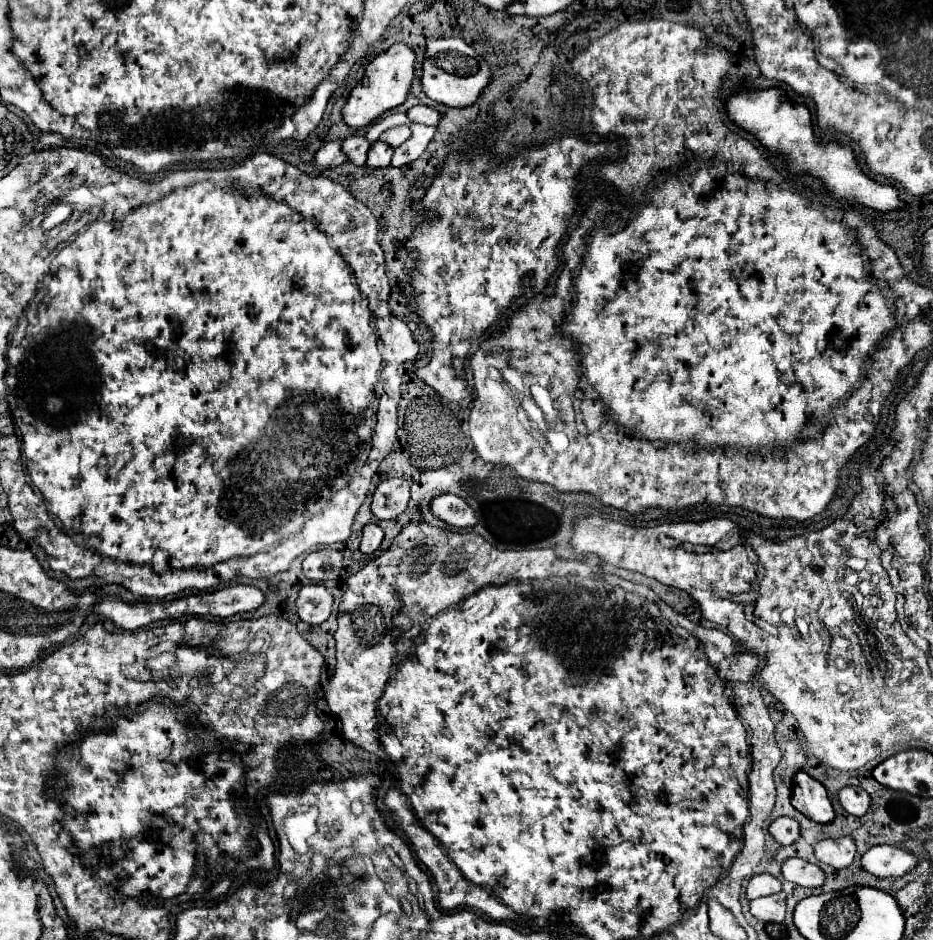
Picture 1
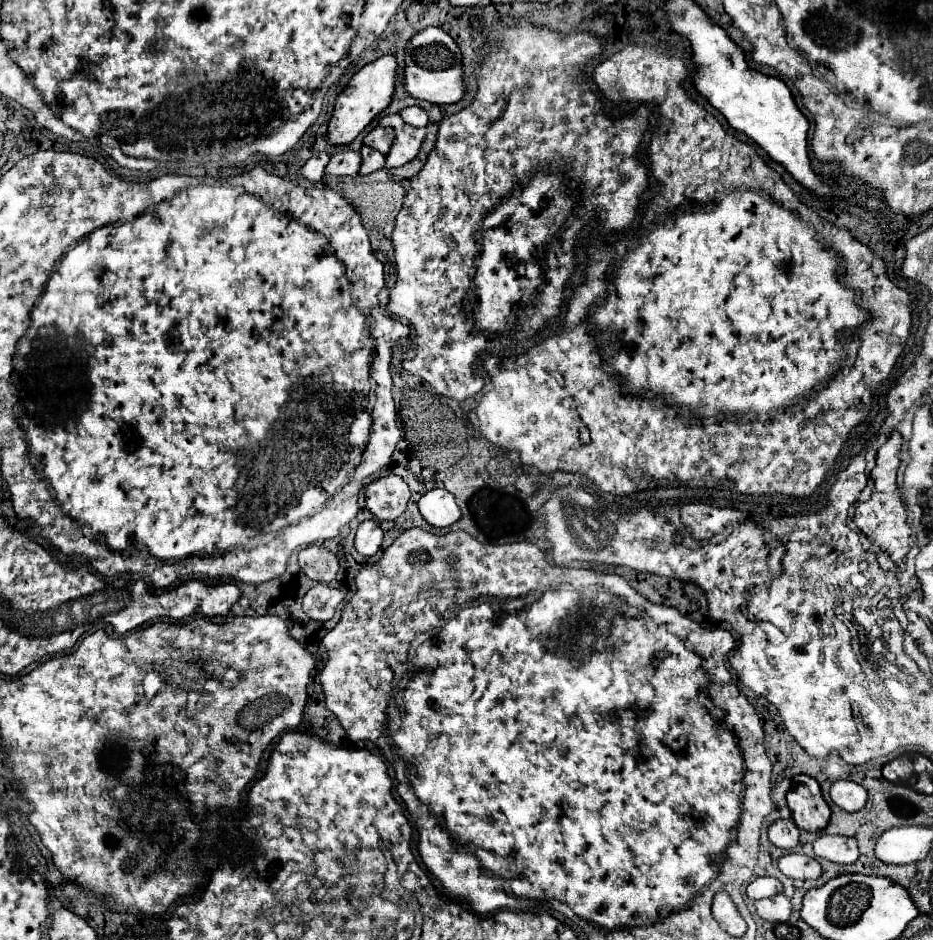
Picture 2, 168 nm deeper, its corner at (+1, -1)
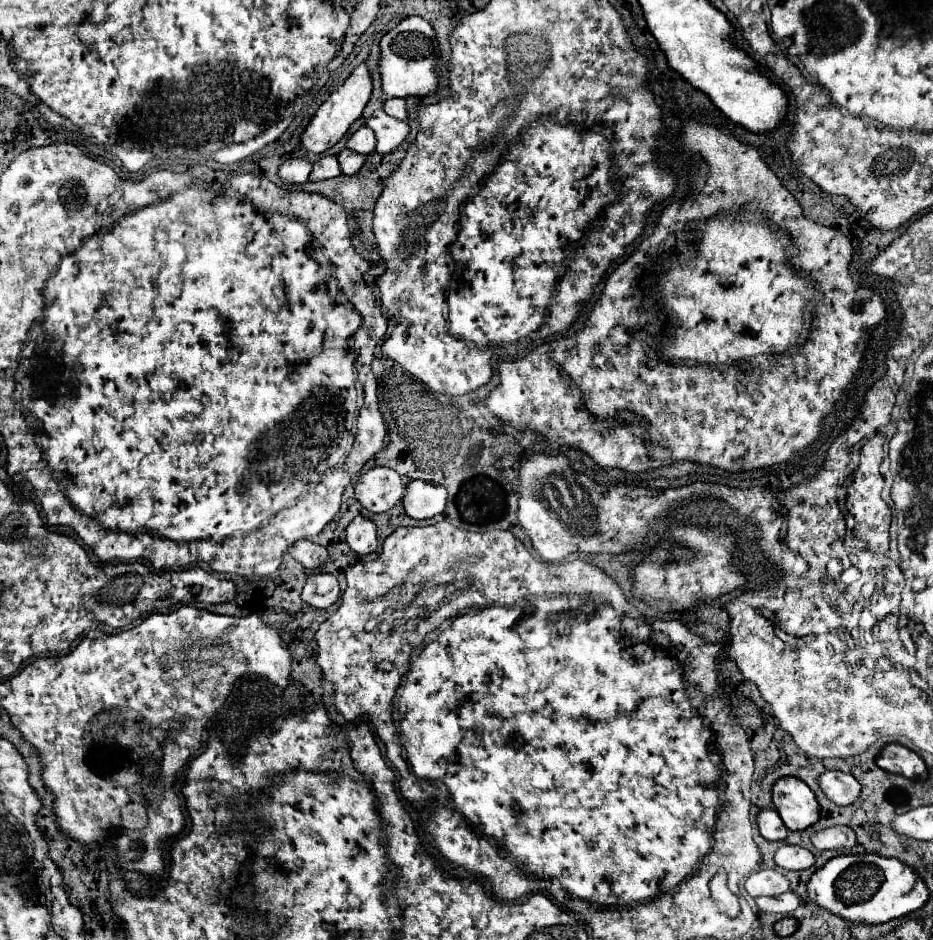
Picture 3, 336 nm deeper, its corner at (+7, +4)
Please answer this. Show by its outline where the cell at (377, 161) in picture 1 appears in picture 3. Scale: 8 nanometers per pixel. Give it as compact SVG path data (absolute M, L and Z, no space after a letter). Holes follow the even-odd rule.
M343 149L341 153L337 153L337 161L339 161L339 167L341 167L341 173L343 175L353 175L361 169L363 161L367 157L365 155L359 155L359 153L353 153L351 149Z

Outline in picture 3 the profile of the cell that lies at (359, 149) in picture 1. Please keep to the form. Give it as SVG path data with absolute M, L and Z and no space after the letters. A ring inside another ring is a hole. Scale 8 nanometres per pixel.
M327 155L327 157L319 159L319 161L313 165L313 171L311 171L311 175L309 175L309 181L333 179L333 177L337 177L337 175L341 175L337 157L335 157L335 155Z

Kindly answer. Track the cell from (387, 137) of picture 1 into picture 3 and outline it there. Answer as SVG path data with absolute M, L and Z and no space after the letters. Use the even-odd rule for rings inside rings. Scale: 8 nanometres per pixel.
M363 125L363 127L359 127L351 137L349 137L349 141L347 141L347 147L349 149L353 149L355 153L361 153L361 155L371 155L373 151L375 151L375 133L367 127L367 125Z

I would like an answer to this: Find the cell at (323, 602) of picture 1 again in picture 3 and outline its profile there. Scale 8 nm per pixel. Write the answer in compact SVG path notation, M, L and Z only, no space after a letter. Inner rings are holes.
M317 571L307 579L307 585L303 589L303 601L317 609L331 607L339 597L339 583L337 577L331 573Z

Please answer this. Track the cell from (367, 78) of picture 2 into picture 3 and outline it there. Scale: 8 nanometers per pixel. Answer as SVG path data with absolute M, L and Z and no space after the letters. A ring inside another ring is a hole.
M361 63L361 65L347 77L347 81L345 81L341 87L337 87L337 89L329 95L329 99L317 109L317 113L311 117L309 125L307 125L305 131L301 133L301 147L303 147L303 151L319 155L319 153L331 149L331 147L345 135L345 131L349 129L349 125L361 117L361 113L363 113L363 109L365 109L365 105L367 105L367 101L369 101L369 95L371 95L371 77L369 77L367 65Z

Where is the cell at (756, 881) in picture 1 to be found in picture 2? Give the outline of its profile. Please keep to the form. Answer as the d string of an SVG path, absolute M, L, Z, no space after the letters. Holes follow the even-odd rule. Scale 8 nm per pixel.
M757 878L747 886L747 896L751 900L761 900L761 898L769 898L775 896L783 890L781 882L777 878Z

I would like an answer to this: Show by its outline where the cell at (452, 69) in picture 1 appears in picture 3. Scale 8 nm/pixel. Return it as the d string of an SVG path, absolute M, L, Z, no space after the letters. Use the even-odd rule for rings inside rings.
M405 17L399 25L395 25L389 33L381 37L381 57L379 57L379 73L381 73L381 89L387 97L423 97L437 89L437 75L433 67L439 57L439 45L435 39L433 27L421 17Z

